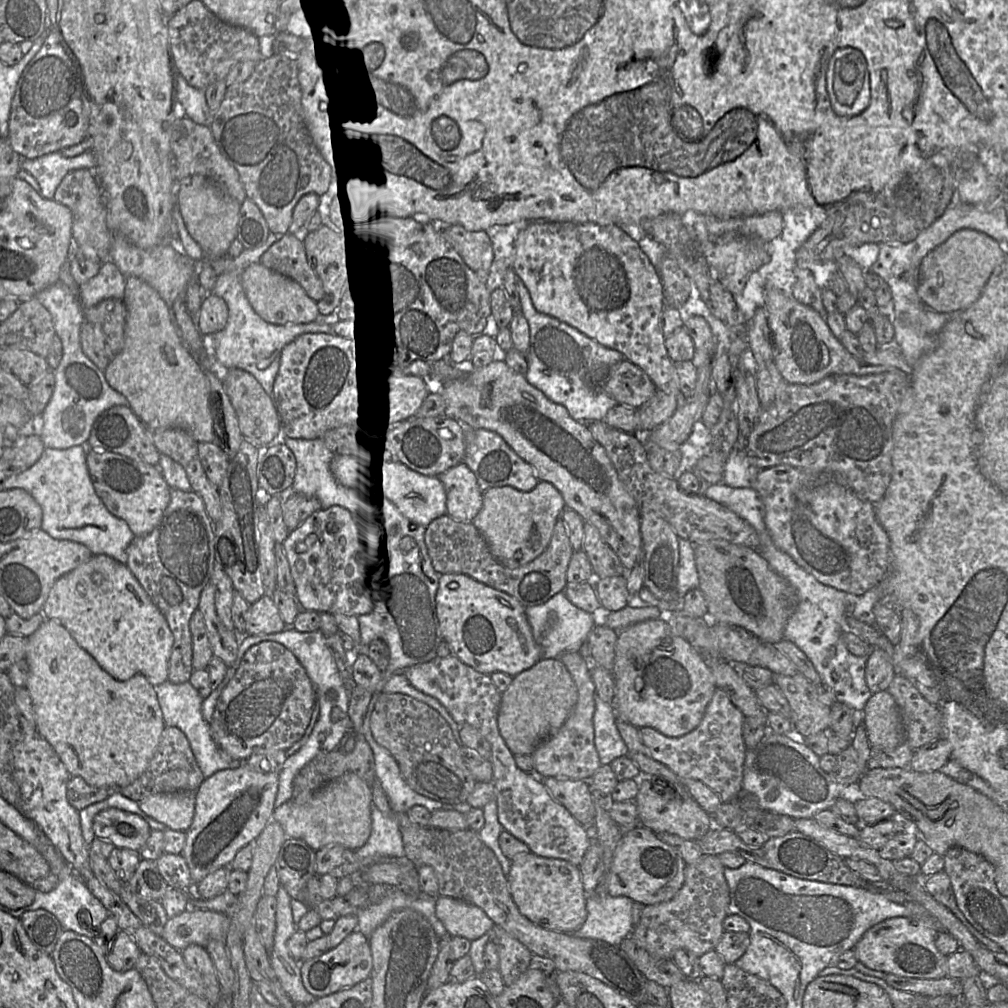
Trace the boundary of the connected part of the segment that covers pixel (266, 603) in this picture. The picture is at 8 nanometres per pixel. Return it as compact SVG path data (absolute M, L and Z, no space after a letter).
M265 594L250 606L246 623L247 635L279 633L286 627L271 596Z

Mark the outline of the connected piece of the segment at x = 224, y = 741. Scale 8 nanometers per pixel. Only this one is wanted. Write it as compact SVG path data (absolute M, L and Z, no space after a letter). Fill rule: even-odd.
M263 641L246 651L236 673L219 696L209 723L211 735L220 750L235 761L245 761L254 753L285 751L304 735L314 704L314 687L294 654L278 642Z

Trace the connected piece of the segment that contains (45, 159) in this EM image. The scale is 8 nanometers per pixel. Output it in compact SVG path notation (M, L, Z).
M92 150L80 155L65 157L60 152L52 152L35 159L21 158L21 169L28 171L40 186L39 194L52 199L63 178L73 170L96 168L96 157Z

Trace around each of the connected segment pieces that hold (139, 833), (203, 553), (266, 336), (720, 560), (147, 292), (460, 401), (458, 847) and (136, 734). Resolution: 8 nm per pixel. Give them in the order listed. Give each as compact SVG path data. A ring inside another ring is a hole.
M109 808L94 817L93 831L97 838L110 842L116 848L139 852L146 844L151 828L137 814Z
M171 489L170 502L160 523L147 535L136 537L126 549L127 567L168 622L174 636L167 681L190 680L193 643L190 619L198 609L200 595L214 570L214 528L202 498L193 490Z
M272 233L271 238L260 248L245 248L239 256L233 259L233 262L237 267L238 271L231 271L229 273L224 273L218 276L218 279L212 292L216 296L221 297L227 303L229 309L229 320L227 326L222 331L219 331L213 335L206 335L211 336L213 360L221 369L229 370L232 368L238 368L250 373L261 384L266 394L271 397L273 396L274 383L279 371L281 354L284 347L303 334L333 333L332 319L334 318L323 317L321 320L317 320L308 324L273 325L262 319L252 308L249 300L247 299L247 296L241 283L241 272L250 264L261 262L263 260L264 255L268 251L270 251L275 245L277 245L286 235L292 234Z
M717 539L695 545L694 554L699 588L705 598L711 622L742 627L762 643L776 644L784 638L787 621L799 603L798 594L794 587L770 567L758 550Z
M137 277L126 278L123 302L126 306L124 346L104 370L108 384L128 400L133 413L147 428L177 428L187 432L196 442L215 443L206 370L182 341L172 320L170 308L154 288Z
M493 360L484 367L472 368L462 378L444 383L441 394L446 403L447 417L464 426L486 429L501 436L520 458L533 467L539 480L551 483L561 493L566 508L574 510L585 522L598 529L601 538L616 553L627 571L641 559L639 506L620 481L604 447L594 439L587 423L573 419L563 405L547 398L523 374L509 368L504 361Z
M407 812L395 814L399 823L405 856L417 867L428 865L434 868L440 896L461 899L481 908L495 925L500 926L522 943L532 955L551 960L557 971L575 971L587 974L637 1006L646 1002L647 980L618 946L541 928L520 913L512 899L507 876L504 874L501 864L494 852L480 839L477 831L420 826L411 820Z
M45 619L42 625L32 635L26 638L25 660L29 666L29 676L25 688L29 691L32 699L36 730L56 752L71 777L79 776L93 787L118 790L131 784L147 769L160 742L165 724L154 686L149 683L145 676L136 674L127 681L114 679L102 669L87 651L78 645L60 622L53 619Z

